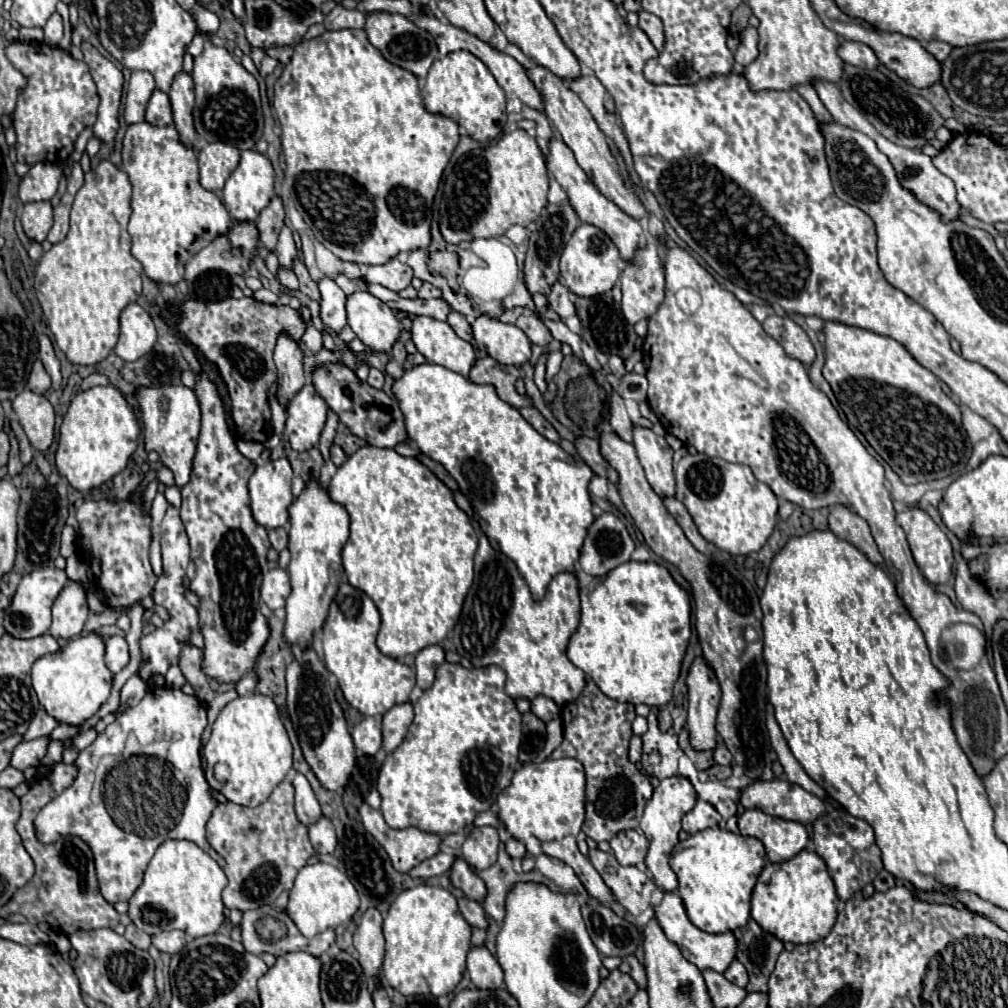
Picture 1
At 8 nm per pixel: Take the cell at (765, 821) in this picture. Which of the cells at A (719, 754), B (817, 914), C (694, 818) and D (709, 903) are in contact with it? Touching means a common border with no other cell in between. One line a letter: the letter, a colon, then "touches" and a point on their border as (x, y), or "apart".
A: apart
B: touches (788, 858)
C: apart
D: touches (759, 840)

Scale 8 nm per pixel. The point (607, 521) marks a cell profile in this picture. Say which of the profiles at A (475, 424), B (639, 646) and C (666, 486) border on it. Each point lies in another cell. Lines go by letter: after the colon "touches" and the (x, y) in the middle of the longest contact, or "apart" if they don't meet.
A: touches (583, 542)
B: touches (610, 570)
C: apart

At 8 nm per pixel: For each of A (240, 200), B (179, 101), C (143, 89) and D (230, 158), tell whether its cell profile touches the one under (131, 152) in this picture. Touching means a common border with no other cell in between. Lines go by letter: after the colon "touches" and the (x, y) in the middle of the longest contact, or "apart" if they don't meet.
A: touches (226, 209)
B: touches (181, 140)
C: touches (136, 122)
D: touches (198, 176)

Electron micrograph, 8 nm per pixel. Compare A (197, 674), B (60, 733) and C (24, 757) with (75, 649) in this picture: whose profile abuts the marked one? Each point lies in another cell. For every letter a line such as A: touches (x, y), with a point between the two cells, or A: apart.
A: apart
B: touches (69, 724)
C: apart

